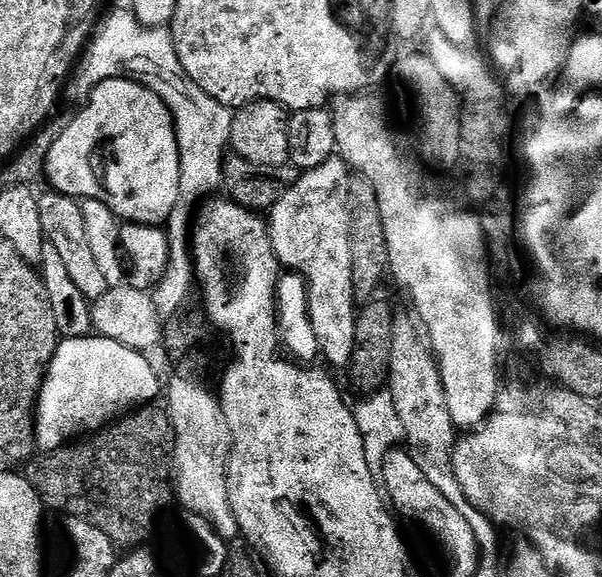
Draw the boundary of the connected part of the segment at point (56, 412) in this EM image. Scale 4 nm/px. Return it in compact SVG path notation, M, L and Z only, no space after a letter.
M98 335L68 337L60 340L53 359L47 365L39 400L35 407L35 444L44 454L54 453L64 445L98 431L116 419L156 400L160 396L159 377L151 366L146 352L125 347L125 343L113 343Z

